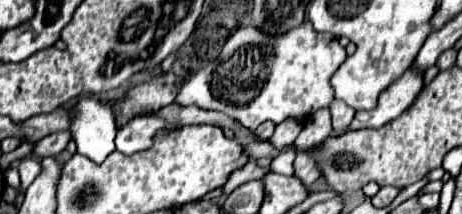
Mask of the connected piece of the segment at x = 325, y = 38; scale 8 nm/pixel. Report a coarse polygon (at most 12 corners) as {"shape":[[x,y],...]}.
{"shape":[[307,17],[229,35],[175,105],[305,123],[345,57]]}

